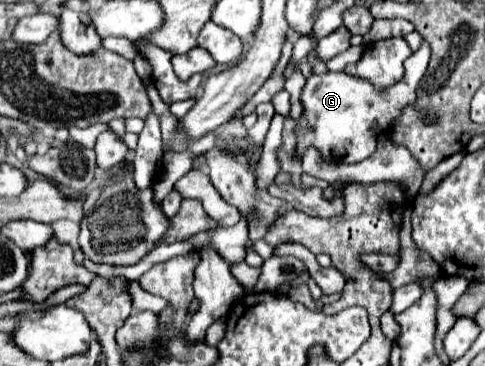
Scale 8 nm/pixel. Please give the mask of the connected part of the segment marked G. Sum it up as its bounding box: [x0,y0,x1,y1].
[295,41,429,163]

